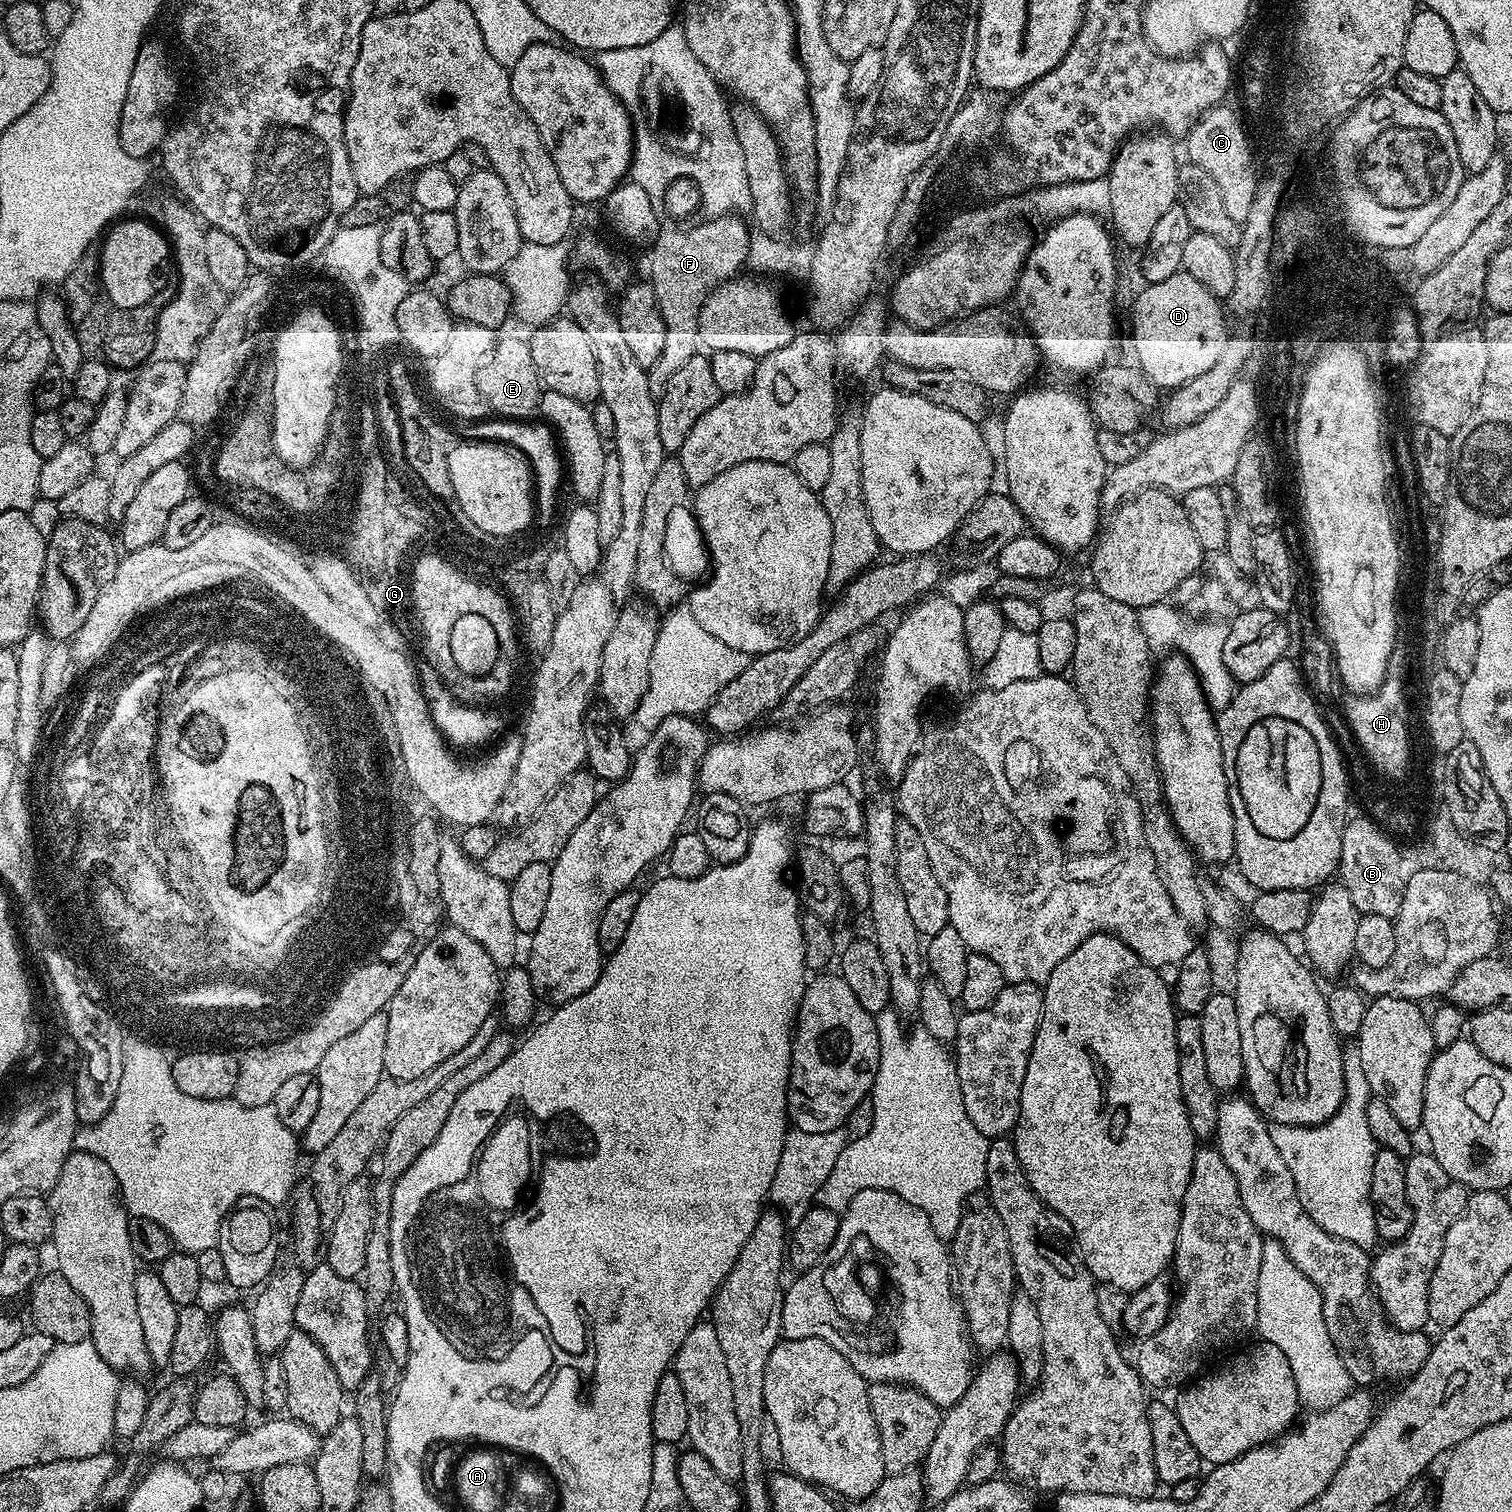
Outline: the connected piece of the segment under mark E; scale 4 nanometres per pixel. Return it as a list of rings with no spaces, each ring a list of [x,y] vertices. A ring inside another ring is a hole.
[[[512,336],[509,340],[497,339],[494,350],[478,374],[478,390],[485,405],[492,408],[497,417],[507,418],[513,422],[523,421],[540,406],[542,385],[540,375],[534,366],[534,354],[530,354],[528,340]]]

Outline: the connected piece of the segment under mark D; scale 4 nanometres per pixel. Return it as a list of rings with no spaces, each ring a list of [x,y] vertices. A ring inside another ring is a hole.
[[[1183,270],[1176,272],[1166,282],[1148,284],[1136,296],[1132,304],[1132,348],[1136,351],[1135,363],[1141,372],[1160,390],[1180,388],[1186,382],[1206,374],[1218,358],[1222,358],[1224,349],[1230,343],[1228,328],[1224,325],[1225,309],[1220,309],[1221,301],[1207,292],[1202,282],[1194,282],[1190,274]]]

